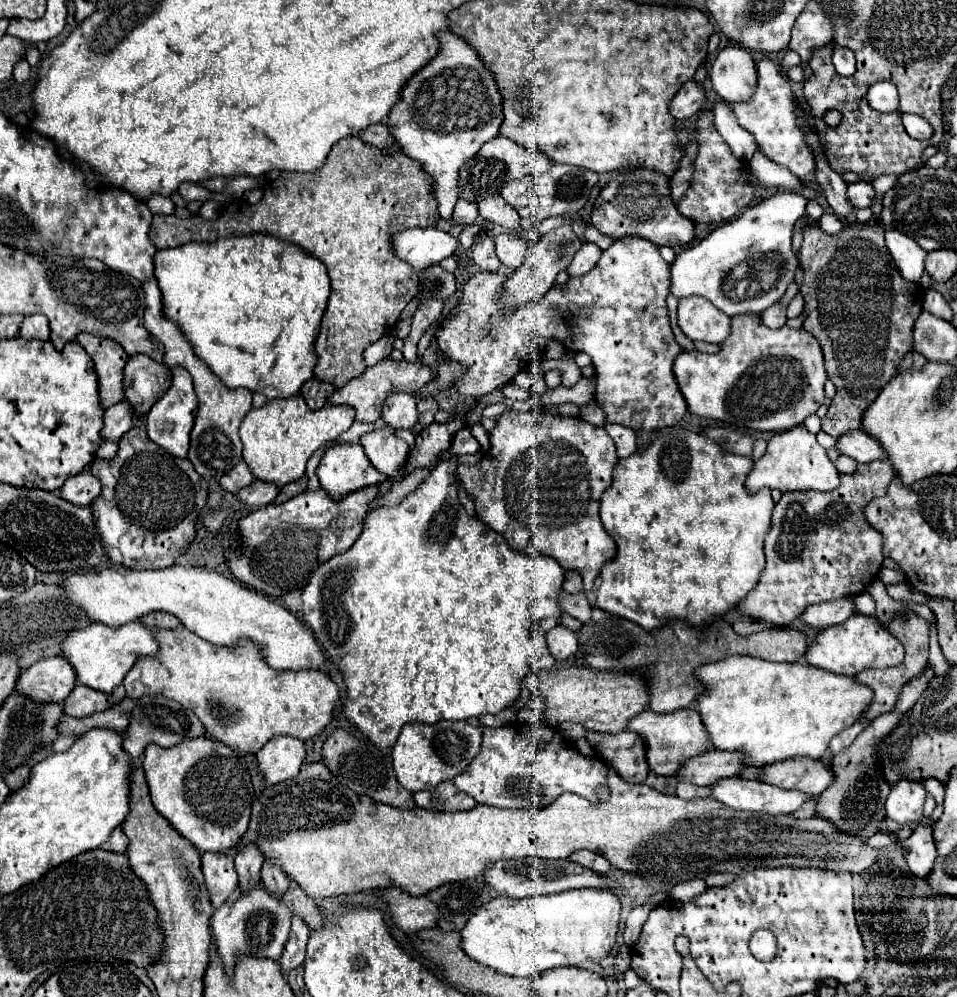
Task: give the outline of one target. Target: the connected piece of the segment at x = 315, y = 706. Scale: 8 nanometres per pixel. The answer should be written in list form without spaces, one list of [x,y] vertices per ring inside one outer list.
[[[182,624],[174,630],[156,630],[158,656],[142,656],[126,674],[126,694],[136,700],[144,694],[162,694],[192,710],[204,724],[206,734],[240,750],[258,752],[272,736],[288,734],[308,740],[328,726],[338,702],[338,686],[322,670],[278,672],[258,656],[254,640],[216,646],[194,636]]]

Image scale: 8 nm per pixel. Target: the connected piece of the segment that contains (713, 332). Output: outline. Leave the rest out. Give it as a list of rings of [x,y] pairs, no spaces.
[[[698,296],[678,300],[678,326],[690,340],[722,344],[730,336],[730,316]]]

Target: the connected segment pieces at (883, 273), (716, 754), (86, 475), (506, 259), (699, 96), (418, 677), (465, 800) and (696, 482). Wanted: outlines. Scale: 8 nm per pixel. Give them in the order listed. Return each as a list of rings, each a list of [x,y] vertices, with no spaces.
[[[806,226],[802,233],[804,242],[800,248],[800,264],[804,270],[804,286],[800,288],[800,294],[806,302],[806,320],[802,328],[818,340],[824,354],[828,378],[836,386],[836,396],[832,398],[828,414],[822,420],[822,430],[838,438],[848,430],[862,428],[864,410],[896,376],[900,360],[906,352],[912,350],[912,326],[922,312],[924,288],[900,276],[896,264],[892,262],[892,256],[886,250],[882,226],[848,226],[836,236],[828,236],[820,228]]]
[[[710,750],[702,756],[694,756],[682,772],[678,772],[676,780],[692,782],[696,786],[710,786],[722,778],[732,778],[742,770],[746,764],[742,760],[740,752],[722,752],[722,750]]]
[[[80,472],[64,482],[60,488],[60,498],[74,506],[90,506],[94,496],[100,494],[100,482],[90,472]]]
[[[500,234],[494,238],[496,242],[496,254],[500,258],[500,262],[508,268],[520,268],[524,258],[526,258],[526,242],[514,234]]]
[[[694,80],[686,82],[678,92],[676,96],[672,98],[670,102],[670,114],[676,118],[676,120],[682,120],[682,118],[690,118],[694,116],[696,112],[704,110],[708,104],[708,98],[704,94],[704,88],[700,88]]]
[[[450,456],[450,460],[436,464],[428,480],[420,484],[418,490],[406,500],[402,500],[398,506],[372,510],[366,516],[362,534],[358,536],[354,546],[344,554],[336,554],[326,564],[320,564],[310,578],[310,584],[302,592],[302,618],[304,622],[308,622],[324,654],[338,666],[346,684],[346,700],[342,704],[342,714],[356,726],[358,732],[362,732],[378,748],[392,746],[400,734],[400,728],[406,722],[434,724],[438,720],[468,720],[472,716],[498,714],[500,710],[516,702],[520,694],[520,682],[524,676],[528,676],[534,670],[554,666],[554,658],[548,652],[544,634],[558,624],[558,618],[562,614],[562,608],[558,606],[556,598],[564,582],[564,570],[552,558],[532,558],[518,554],[506,544],[506,540],[498,532],[492,532],[478,518],[470,518],[464,506],[458,502],[454,476],[456,468],[458,460],[456,456]]]
[[[452,780],[438,784],[432,790],[416,792],[414,794],[416,806],[424,810],[438,810],[438,812],[450,812],[450,810],[470,810],[476,806],[476,800],[472,796],[466,796],[460,792]]]
[[[674,430],[670,434],[658,436],[656,442],[642,450],[636,452],[628,458],[620,458],[614,472],[612,472],[612,486],[604,492],[602,496],[602,504],[600,504],[600,520],[606,528],[606,532],[614,538],[616,542],[616,558],[610,560],[604,568],[602,568],[602,586],[598,590],[598,600],[596,606],[616,614],[620,618],[628,618],[636,624],[640,624],[645,630],[654,630],[660,628],[662,624],[670,622],[670,620],[686,620],[690,626],[694,628],[708,628],[710,622],[718,616],[724,616],[730,610],[736,610],[740,600],[754,588],[754,584],[760,578],[760,572],[764,568],[764,536],[768,532],[770,526],[770,516],[772,516],[772,508],[774,502],[770,498],[770,490],[762,488],[756,494],[748,494],[744,488],[744,480],[748,476],[748,472],[752,470],[752,458],[746,456],[736,456],[730,452],[724,452],[716,442],[704,438],[700,432],[688,432],[688,430]]]

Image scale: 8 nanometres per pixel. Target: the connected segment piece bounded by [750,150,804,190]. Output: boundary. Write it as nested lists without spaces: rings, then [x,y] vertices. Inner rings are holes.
[[[754,152],[750,160],[750,172],[752,176],[762,182],[766,188],[786,188],[786,190],[800,190],[804,186],[802,180],[798,180],[792,172],[786,172],[780,164],[774,164],[772,160],[766,160],[762,152]]]

